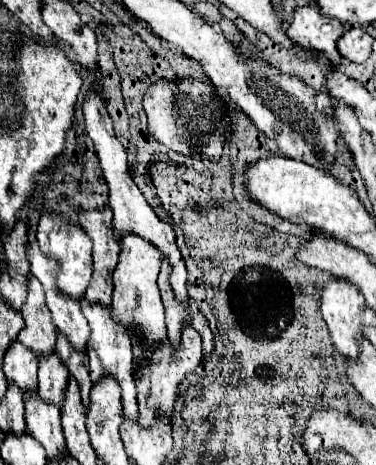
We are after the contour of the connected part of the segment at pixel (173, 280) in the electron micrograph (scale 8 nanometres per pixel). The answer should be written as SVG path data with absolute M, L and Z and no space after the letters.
M92 90L84 102L84 116L86 116L86 130L88 130L88 136L94 140L96 144L96 152L98 152L98 158L100 158L100 166L102 166L102 172L104 172L104 178L108 182L108 194L110 194L110 208L112 208L112 226L114 226L114 236L116 236L116 242L120 242L122 246L122 238L126 238L128 234L134 234L134 236L140 236L144 238L146 242L150 242L152 246L156 246L162 254L162 258L166 258L170 262L170 268L172 268L172 274L170 274L170 286L174 290L174 296L178 302L186 304L188 300L188 292L186 292L186 266L184 266L184 260L182 260L182 254L176 246L176 236L174 236L174 230L168 222L162 222L154 210L150 208L150 204L146 202L146 198L142 196L142 192L138 190L138 186L134 184L132 176L130 176L130 170L128 170L128 154L124 150L124 146L118 142L118 138L114 136L114 126L112 126L112 118L106 110L106 104L98 98L98 94Z

